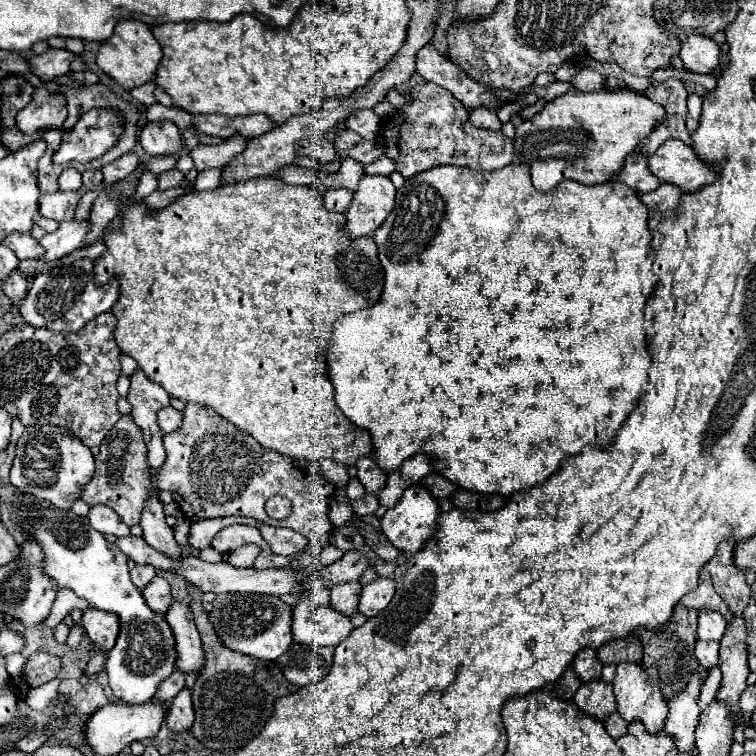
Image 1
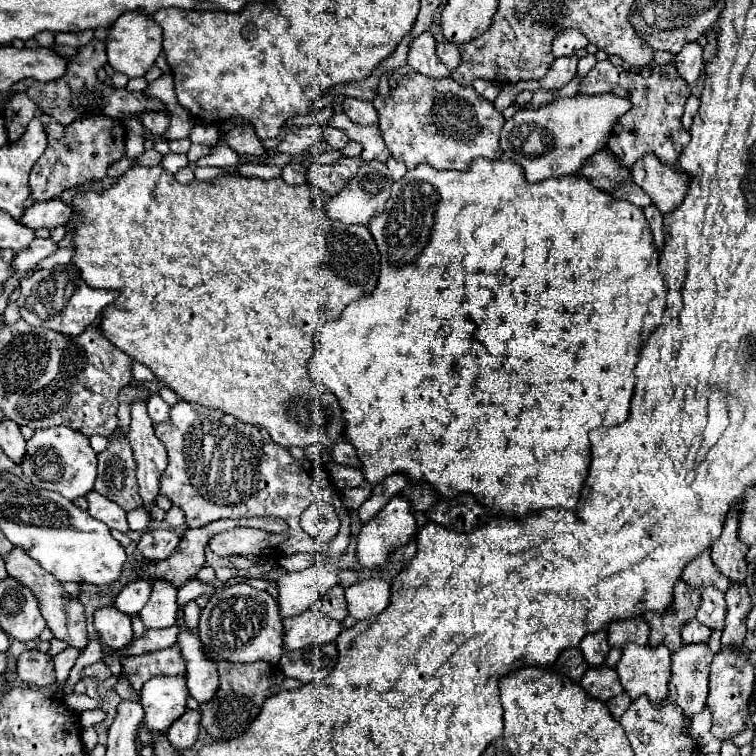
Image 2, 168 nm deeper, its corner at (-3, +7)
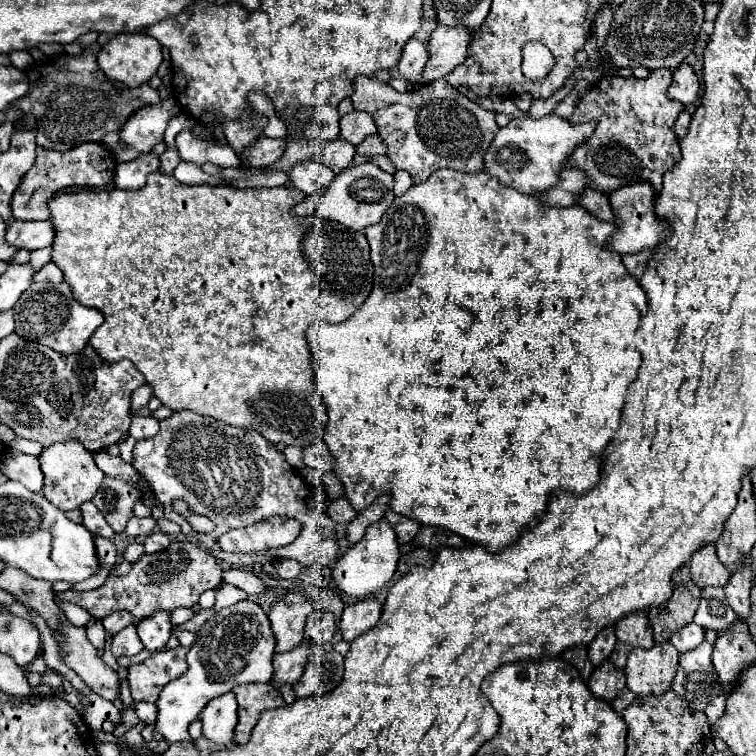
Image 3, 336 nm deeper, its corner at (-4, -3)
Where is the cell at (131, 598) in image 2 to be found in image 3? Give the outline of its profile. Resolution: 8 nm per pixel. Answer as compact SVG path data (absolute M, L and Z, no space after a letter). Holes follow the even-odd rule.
M116 611L116 613L108 615L108 617L104 617L104 621L102 621L102 625L106 627L106 631L108 631L110 635L114 635L114 633L118 633L118 631L122 631L124 627L134 625L134 623L136 623L136 619L132 619L132 615L128 615L126 611Z

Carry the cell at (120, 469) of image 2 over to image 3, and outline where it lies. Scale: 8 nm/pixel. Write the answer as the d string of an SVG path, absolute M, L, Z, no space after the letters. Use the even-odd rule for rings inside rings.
M106 475L100 483L100 489L92 503L100 507L106 521L116 533L122 533L128 519L134 515L134 505L142 499L142 491L122 477L110 477Z

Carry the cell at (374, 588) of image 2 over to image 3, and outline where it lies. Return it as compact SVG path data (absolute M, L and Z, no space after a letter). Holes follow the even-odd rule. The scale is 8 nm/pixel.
M368 597L360 599L356 603L348 603L344 607L342 619L340 619L340 633L346 641L356 639L358 635L366 633L370 627L374 627L380 619L382 613L382 603Z

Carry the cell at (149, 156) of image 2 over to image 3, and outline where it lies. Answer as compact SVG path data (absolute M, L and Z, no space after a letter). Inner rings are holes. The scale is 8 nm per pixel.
M176 147L172 149L166 149L162 155L160 155L160 173L166 173L166 175L172 175L174 173L174 167L180 163L180 157L178 157L178 151Z

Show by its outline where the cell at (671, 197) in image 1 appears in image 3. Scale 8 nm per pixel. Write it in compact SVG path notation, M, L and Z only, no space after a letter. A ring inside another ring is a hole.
M588 187L582 193L580 205L584 209L588 209L592 215L596 215L598 219L604 219L604 221L612 219L612 207L608 207L608 193L602 193L602 191L596 191L596 189Z

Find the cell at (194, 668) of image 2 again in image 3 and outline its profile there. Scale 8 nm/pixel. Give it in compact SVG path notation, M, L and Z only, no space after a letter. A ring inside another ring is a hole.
M224 693L218 699L212 699L212 703L208 703L208 707L204 707L200 713L204 737L222 745L232 743L232 731L238 721L236 707L238 705L234 693Z

